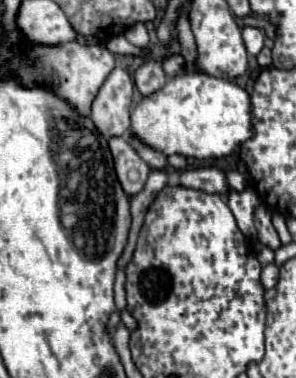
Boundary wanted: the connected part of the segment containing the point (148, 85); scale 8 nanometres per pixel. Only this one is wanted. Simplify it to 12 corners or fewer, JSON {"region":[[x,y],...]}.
{"region":[[147,60],[135,70],[143,96],[159,90],[167,80],[161,60]]}

